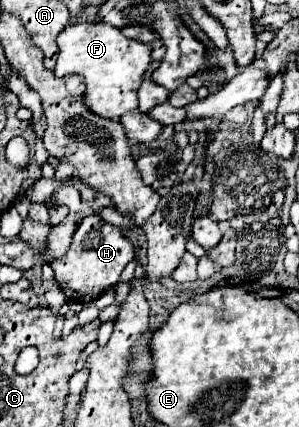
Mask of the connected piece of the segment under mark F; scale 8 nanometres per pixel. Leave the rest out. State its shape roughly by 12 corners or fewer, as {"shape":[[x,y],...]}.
{"shape":[[80,21],[56,39],[56,77],[82,75],[86,105],[138,107],[150,45]]}

